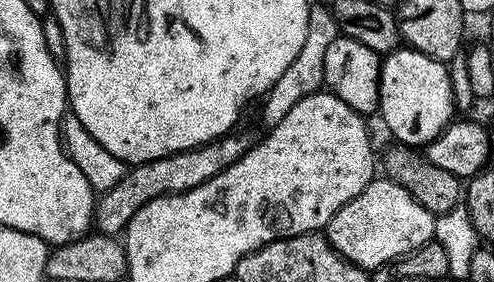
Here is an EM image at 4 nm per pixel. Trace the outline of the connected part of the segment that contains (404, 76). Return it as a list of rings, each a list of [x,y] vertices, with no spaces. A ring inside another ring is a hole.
[[[400,46],[397,51],[382,57],[378,115],[383,116],[384,126],[396,136],[394,139],[398,143],[408,146],[432,144],[452,123],[456,112],[451,75],[444,61],[429,58],[410,46]]]

